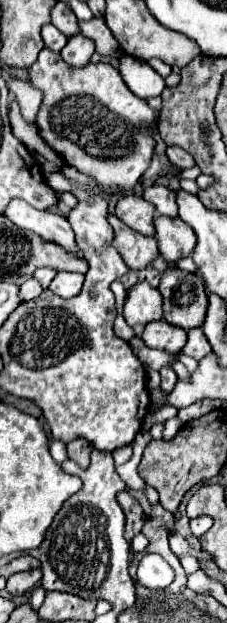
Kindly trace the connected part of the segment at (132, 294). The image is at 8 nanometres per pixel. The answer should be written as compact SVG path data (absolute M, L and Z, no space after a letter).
M138 282L128 290L124 302L124 320L132 328L142 328L148 322L162 318L162 296L148 282Z

